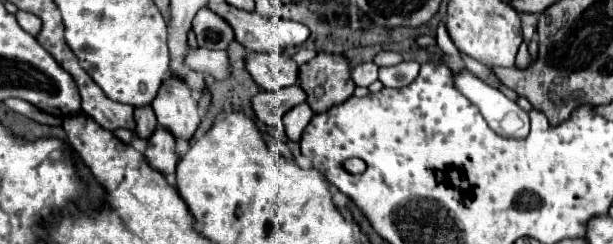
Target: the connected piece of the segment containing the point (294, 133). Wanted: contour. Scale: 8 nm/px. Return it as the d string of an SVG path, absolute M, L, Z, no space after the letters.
M300 103L296 105L288 115L284 115L284 129L286 129L286 135L292 139L292 141L300 141L300 135L304 131L304 127L310 123L314 111L310 109L308 103Z

